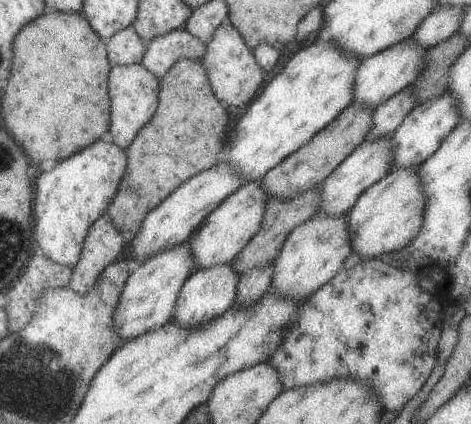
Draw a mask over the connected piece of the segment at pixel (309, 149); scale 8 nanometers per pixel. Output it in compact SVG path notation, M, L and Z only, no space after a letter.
M352 103L332 121L315 134L310 142L301 146L274 168L271 168L260 180L270 197L292 197L302 191L320 185L328 175L344 162L344 159L366 140L373 125L374 110L370 105Z

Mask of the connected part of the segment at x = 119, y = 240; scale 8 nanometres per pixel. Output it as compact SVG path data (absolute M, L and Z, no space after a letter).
M104 214L90 227L78 264L72 268L68 286L81 295L87 295L98 284L102 271L123 258L127 240Z

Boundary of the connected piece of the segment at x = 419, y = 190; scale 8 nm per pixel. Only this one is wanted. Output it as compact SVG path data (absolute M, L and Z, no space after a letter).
M419 166L392 168L382 180L360 195L347 214L353 251L360 252L364 258L373 259L384 253L402 250L418 236L427 201Z

